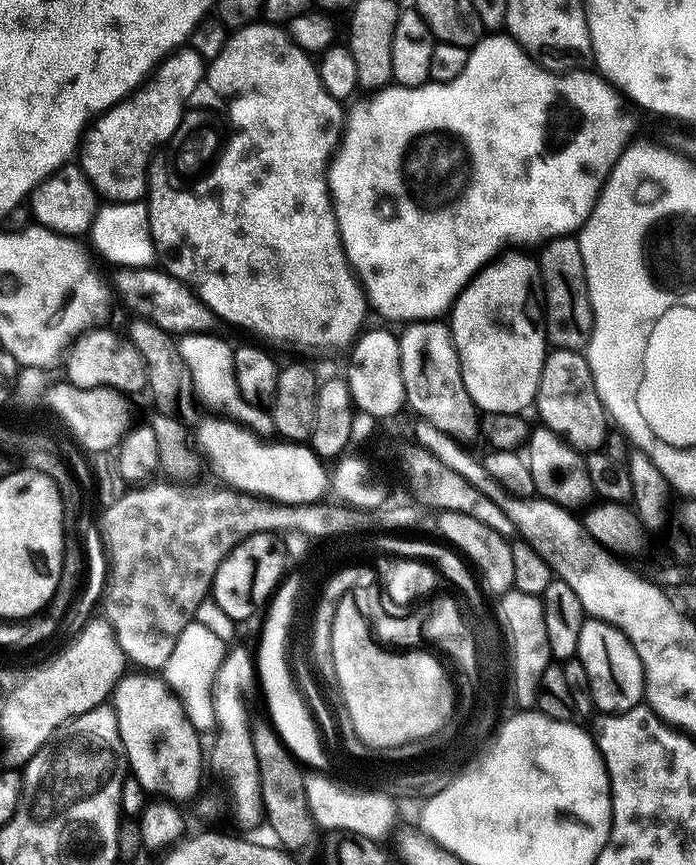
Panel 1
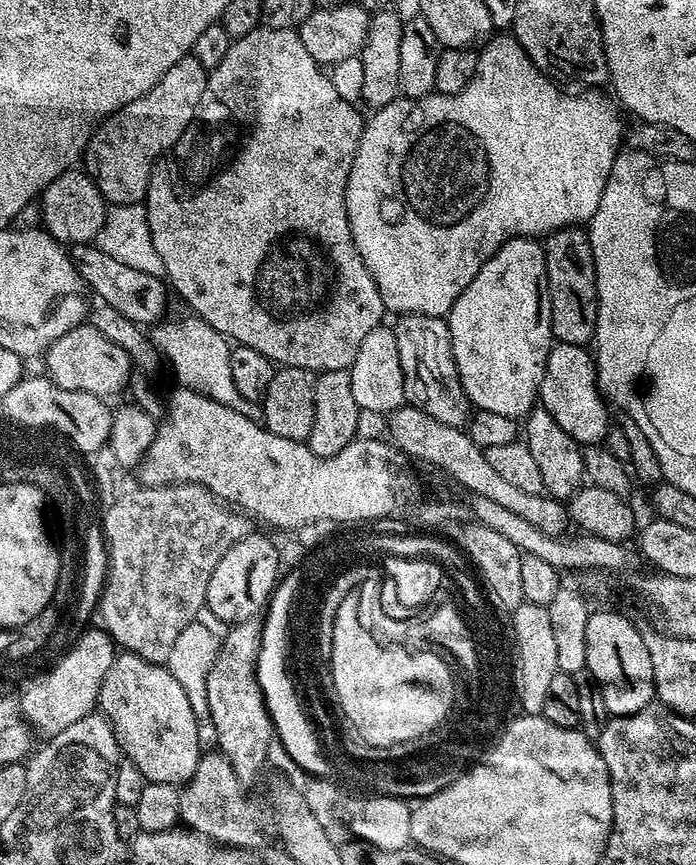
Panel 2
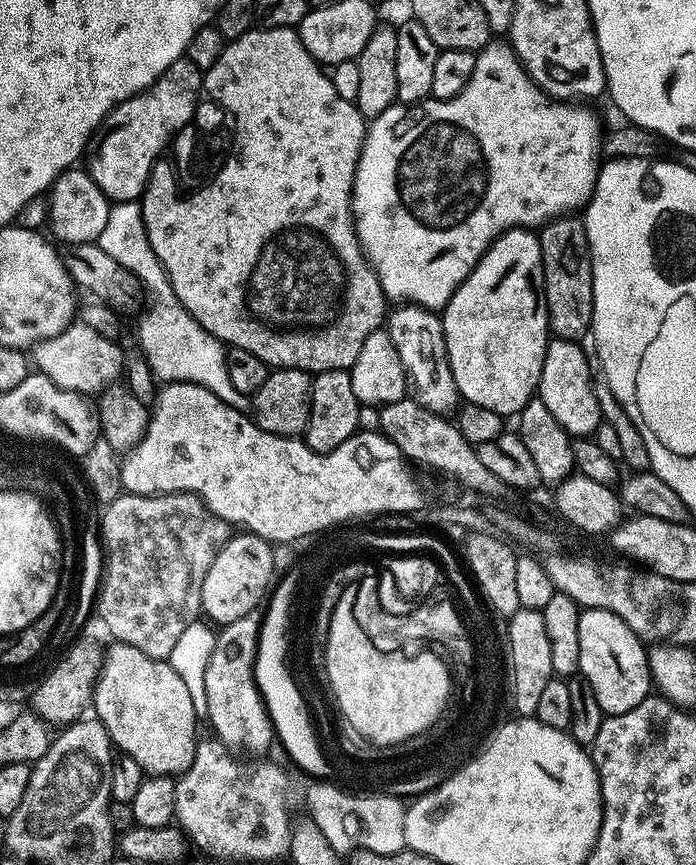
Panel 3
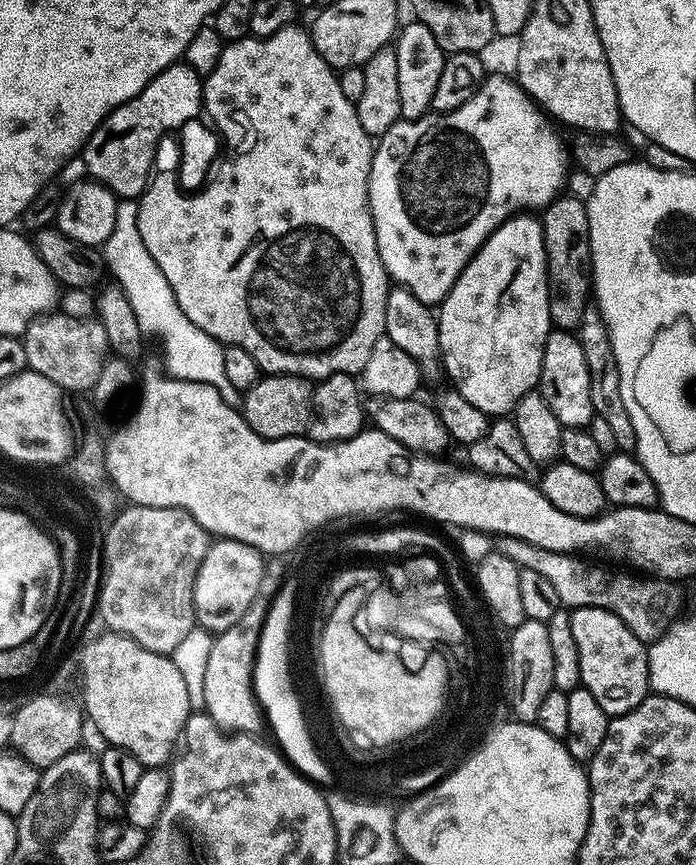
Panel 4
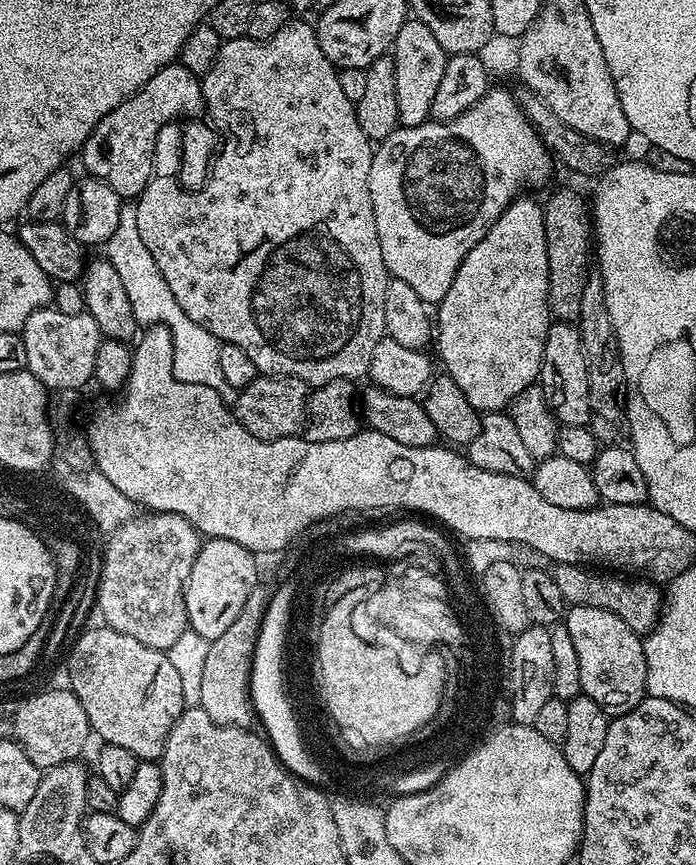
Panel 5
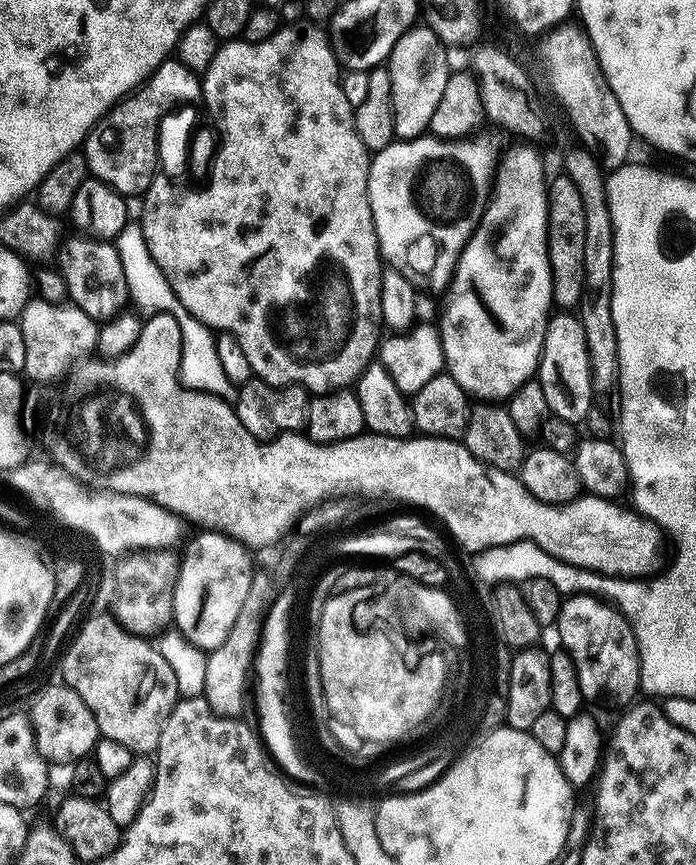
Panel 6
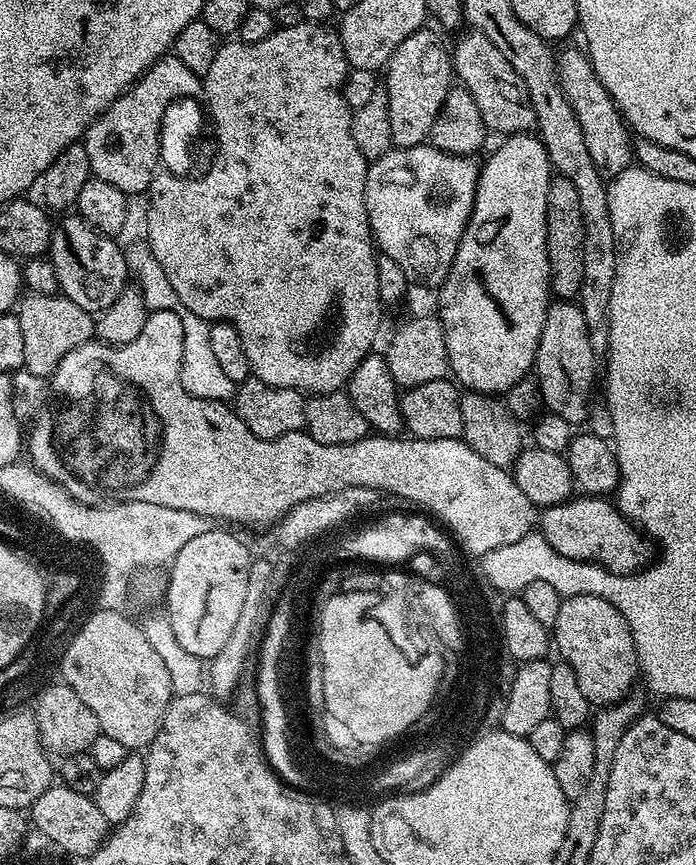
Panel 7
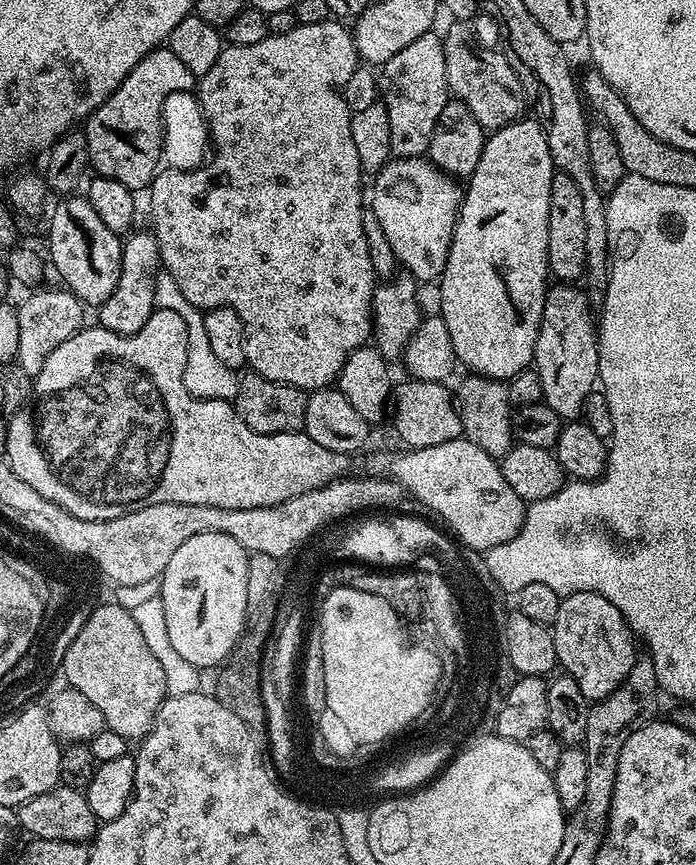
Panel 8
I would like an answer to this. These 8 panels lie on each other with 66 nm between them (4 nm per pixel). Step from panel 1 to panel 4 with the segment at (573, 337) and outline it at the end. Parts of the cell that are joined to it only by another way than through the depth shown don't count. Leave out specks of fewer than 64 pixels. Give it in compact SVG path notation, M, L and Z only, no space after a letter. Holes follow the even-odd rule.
M561 194L543 209L539 221L544 231L544 249L548 263L550 318L557 329L579 329L582 314L586 314L590 307L590 297L594 292L587 203L581 197L579 200L576 196Z

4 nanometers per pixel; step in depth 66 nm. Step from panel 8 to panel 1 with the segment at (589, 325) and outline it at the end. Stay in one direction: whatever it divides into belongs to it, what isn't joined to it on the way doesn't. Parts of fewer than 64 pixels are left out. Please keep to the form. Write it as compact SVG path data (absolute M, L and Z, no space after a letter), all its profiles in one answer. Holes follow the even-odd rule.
M562 350L549 351L542 366L542 378L536 391L535 411L540 411L539 423L558 434L577 452L587 454L603 449L604 439L610 429L610 417L594 386L594 374L584 352Z

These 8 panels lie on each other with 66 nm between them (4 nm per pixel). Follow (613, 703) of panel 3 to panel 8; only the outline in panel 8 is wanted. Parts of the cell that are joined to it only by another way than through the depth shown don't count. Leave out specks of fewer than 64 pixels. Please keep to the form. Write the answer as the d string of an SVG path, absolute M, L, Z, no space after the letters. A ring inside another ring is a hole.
M575 592L563 597L558 606L558 618L554 618L550 631L557 665L578 682L582 694L590 702L605 700L614 694L638 658L637 641L626 618L618 606L606 602L606 598L596 592Z

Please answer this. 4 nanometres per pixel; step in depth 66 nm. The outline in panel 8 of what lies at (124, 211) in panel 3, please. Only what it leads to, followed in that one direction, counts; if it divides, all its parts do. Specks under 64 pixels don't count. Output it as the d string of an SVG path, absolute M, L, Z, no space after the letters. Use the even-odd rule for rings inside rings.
M163 270L156 273L154 282L154 302L157 308L174 310L182 322L186 322L186 334L188 335L188 353L186 354L186 366L184 367L184 385L186 390L195 396L197 400L226 400L235 401L240 385L240 376L237 369L228 368L212 352L210 341L206 338L206 326L204 325L204 312L195 308L190 302L186 302L186 294L178 290L178 282Z

